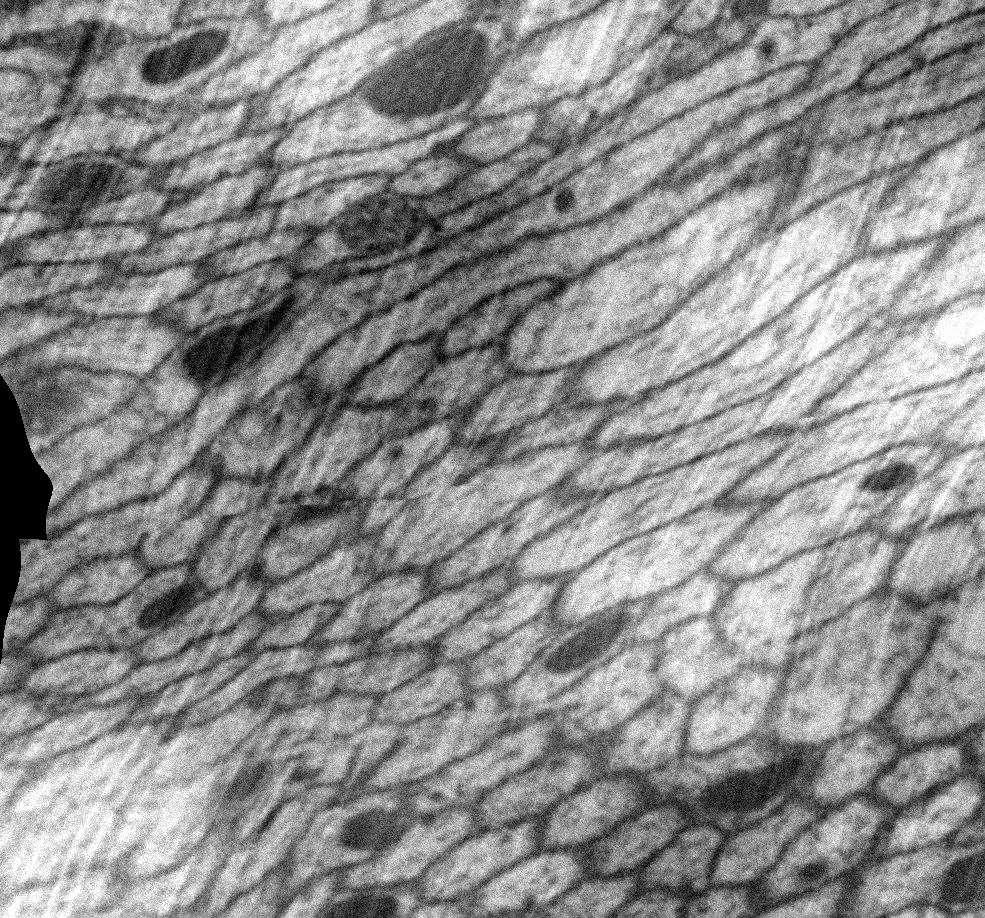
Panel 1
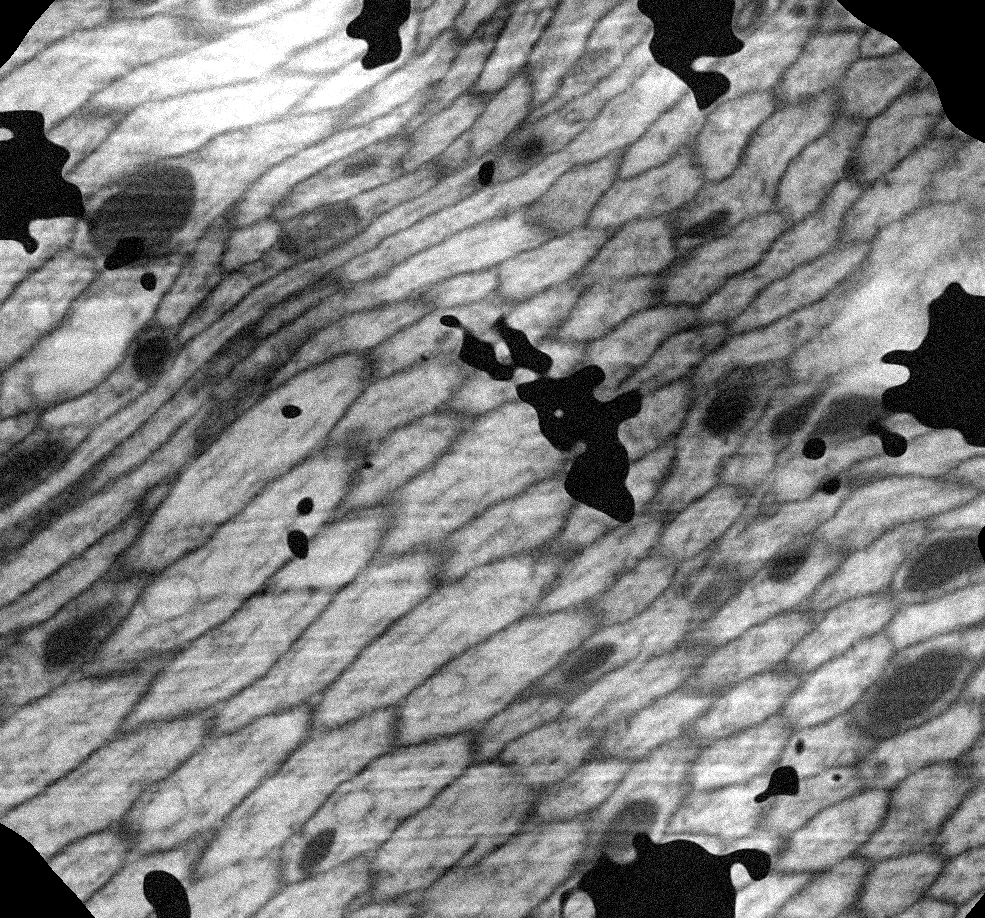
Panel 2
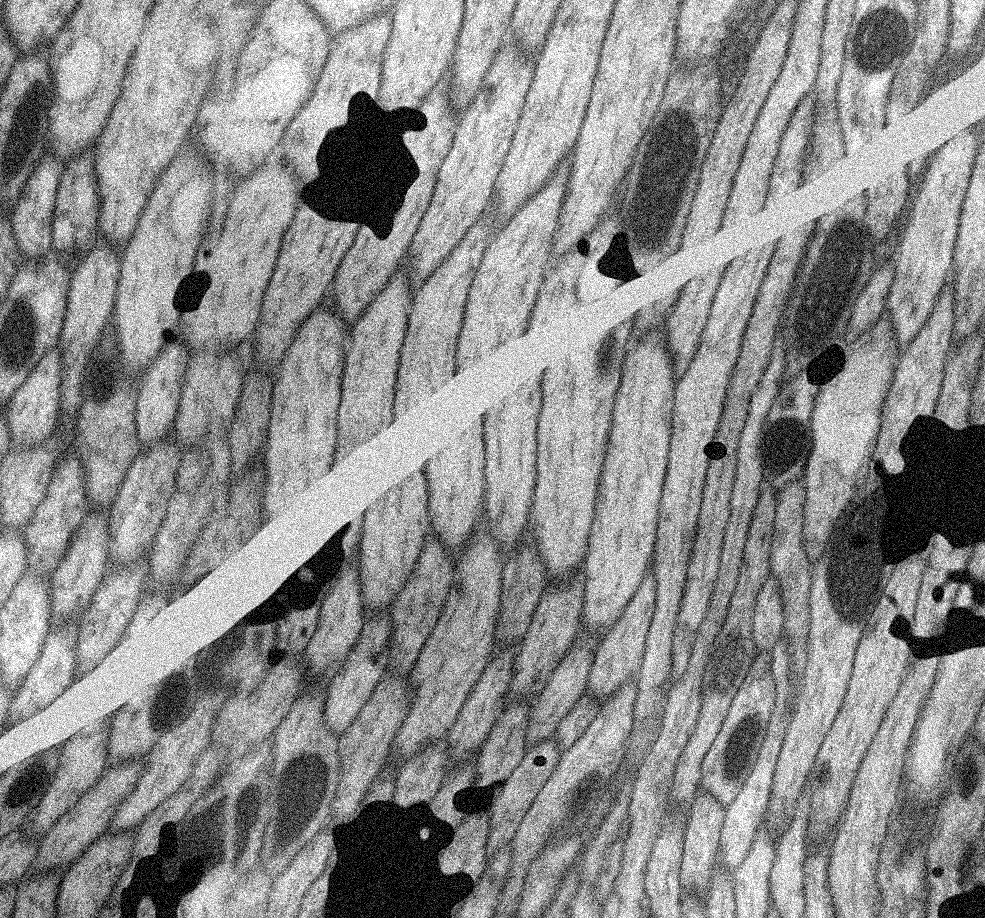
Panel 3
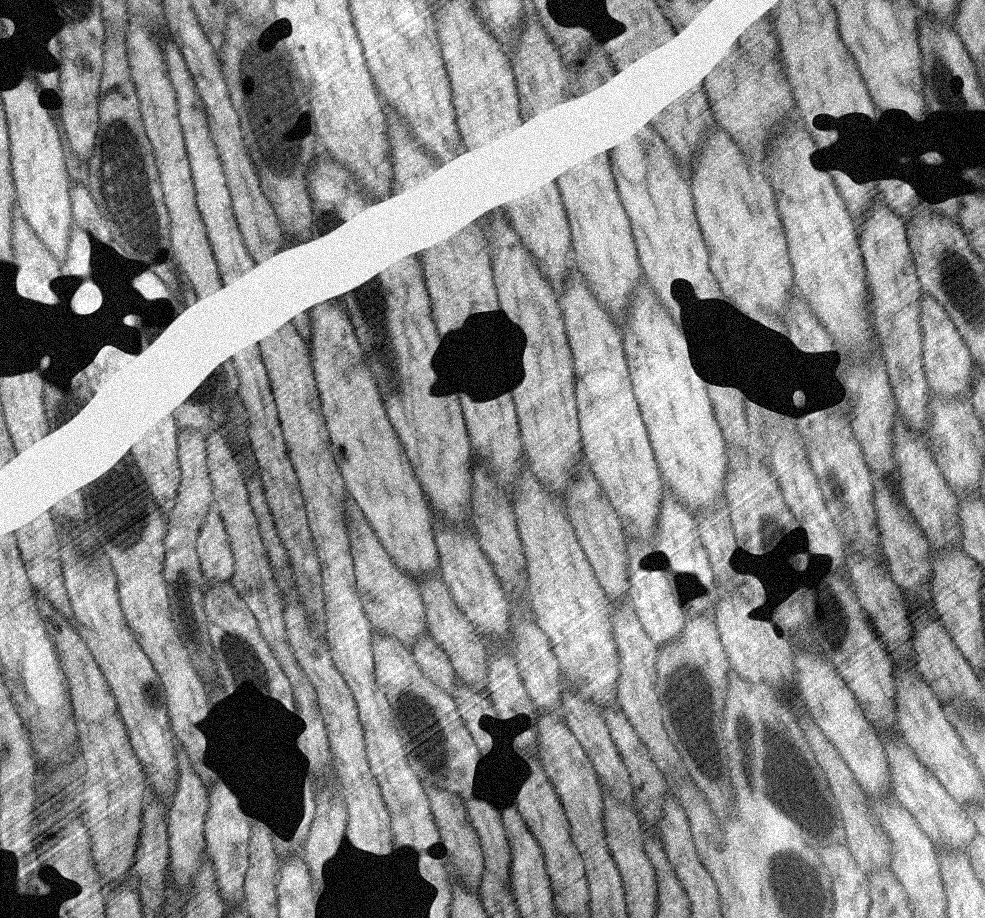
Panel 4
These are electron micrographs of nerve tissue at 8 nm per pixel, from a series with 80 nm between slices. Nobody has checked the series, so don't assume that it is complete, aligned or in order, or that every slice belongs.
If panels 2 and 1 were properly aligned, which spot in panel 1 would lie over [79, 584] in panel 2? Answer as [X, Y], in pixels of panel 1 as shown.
[767, 172]

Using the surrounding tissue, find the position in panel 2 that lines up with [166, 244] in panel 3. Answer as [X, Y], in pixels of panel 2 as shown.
[512, 878]

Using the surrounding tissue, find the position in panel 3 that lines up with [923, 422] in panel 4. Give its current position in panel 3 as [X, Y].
[44, 493]

